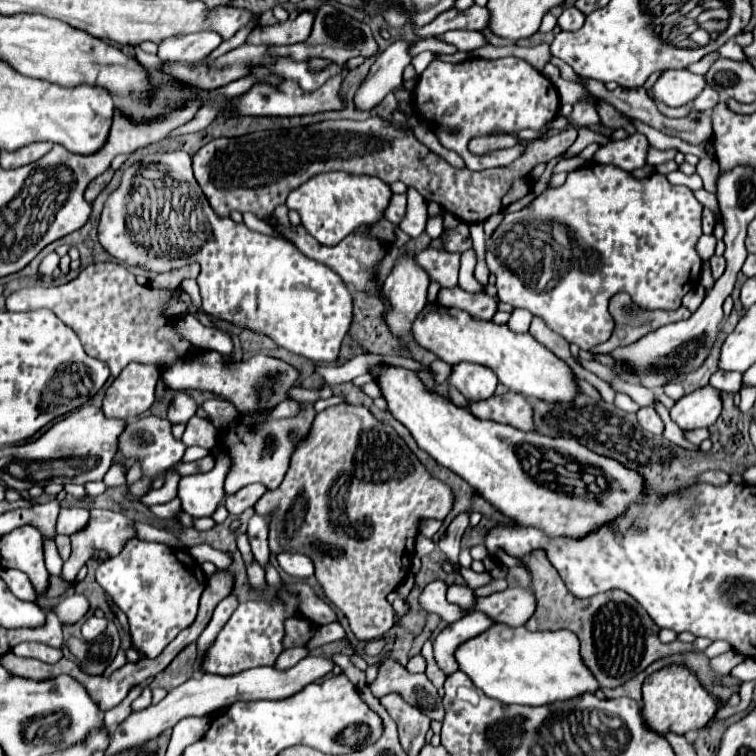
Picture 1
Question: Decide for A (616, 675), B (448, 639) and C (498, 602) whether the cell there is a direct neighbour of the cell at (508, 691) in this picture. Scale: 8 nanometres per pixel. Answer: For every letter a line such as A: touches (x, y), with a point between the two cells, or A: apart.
A: touches (579, 648)
B: touches (465, 641)
C: touches (508, 625)

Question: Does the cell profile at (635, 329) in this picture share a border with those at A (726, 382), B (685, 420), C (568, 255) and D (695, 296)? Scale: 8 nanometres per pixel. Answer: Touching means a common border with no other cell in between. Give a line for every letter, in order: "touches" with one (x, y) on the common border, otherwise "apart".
A: apart
B: apart
C: touches (636, 306)
D: touches (686, 308)

